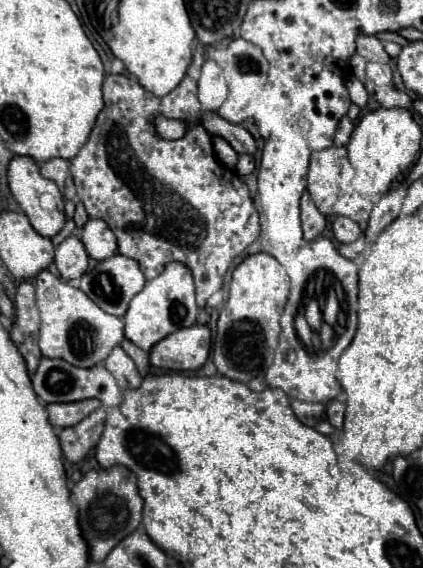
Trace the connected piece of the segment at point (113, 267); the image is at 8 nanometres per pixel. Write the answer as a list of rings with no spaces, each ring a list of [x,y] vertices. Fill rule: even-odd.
[[[114,254],[112,258],[106,258],[96,264],[96,268],[88,270],[80,278],[80,290],[86,292],[86,296],[100,306],[104,312],[114,314],[114,316],[124,316],[128,310],[128,302],[132,300],[134,294],[138,294],[146,284],[146,278],[134,258],[128,258],[124,254]]]

